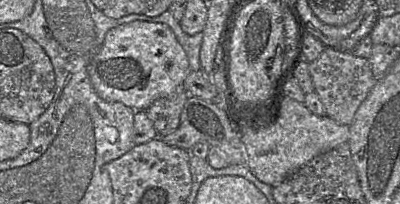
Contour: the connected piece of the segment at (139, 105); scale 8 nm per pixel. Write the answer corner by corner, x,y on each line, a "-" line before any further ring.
141,20
111,29
89,66
93,88
103,100
145,111
155,100
183,88
190,71
187,54
170,26

